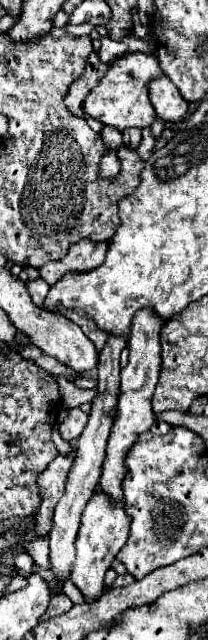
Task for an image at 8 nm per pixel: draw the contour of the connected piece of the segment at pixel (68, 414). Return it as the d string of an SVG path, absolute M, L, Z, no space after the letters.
M69 408L69 410L65 410L65 418L63 418L61 426L59 426L61 436L63 436L67 442L75 442L75 440L79 438L79 434L83 432L87 420L89 420L89 416L87 416L87 412L81 410L81 408Z

